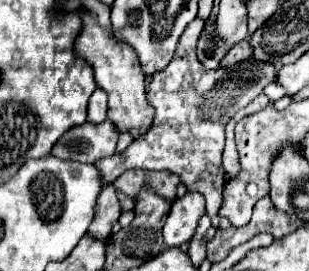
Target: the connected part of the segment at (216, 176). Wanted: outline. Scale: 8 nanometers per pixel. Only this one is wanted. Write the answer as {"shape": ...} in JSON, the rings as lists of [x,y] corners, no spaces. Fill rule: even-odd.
{"shape":[[[201,19],[191,21],[179,39],[175,57],[163,73],[151,77],[147,89],[147,101],[155,109],[151,127],[139,135],[121,155],[105,157],[95,163],[101,171],[103,185],[113,183],[127,169],[167,169],[177,173],[185,183],[187,191],[199,191],[207,199],[207,215],[217,215],[223,203],[221,191],[225,183],[225,169],[221,165],[225,145],[225,125],[235,111],[243,109],[253,101],[265,85],[275,81],[275,65],[255,61],[253,57],[231,69],[205,69],[195,59],[195,33],[203,29]]]}

